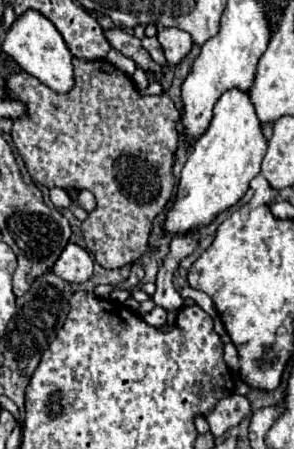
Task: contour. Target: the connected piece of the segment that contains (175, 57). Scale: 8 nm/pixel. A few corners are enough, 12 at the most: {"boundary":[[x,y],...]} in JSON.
{"boundary":[[165,27],[157,39],[165,47],[167,65],[181,65],[193,39],[177,27]]}

